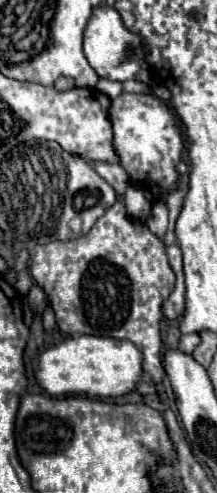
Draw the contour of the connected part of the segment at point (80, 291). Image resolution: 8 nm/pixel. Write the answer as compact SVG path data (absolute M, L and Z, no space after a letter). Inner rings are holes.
M118 199L86 235L72 241L52 241L48 245L36 245L30 251L30 261L30 273L46 291L60 331L70 335L86 333L132 341L144 355L144 373L152 377L158 391L164 391L160 365L160 305L170 295L170 289L174 289L174 271L168 265L164 241L156 237L144 223L128 217L124 199Z

